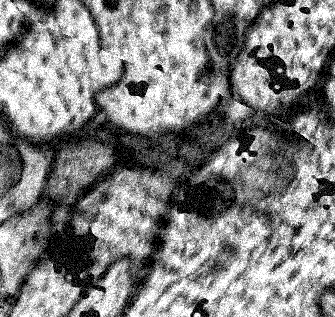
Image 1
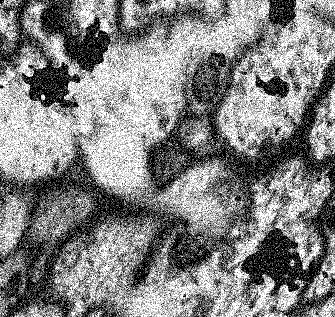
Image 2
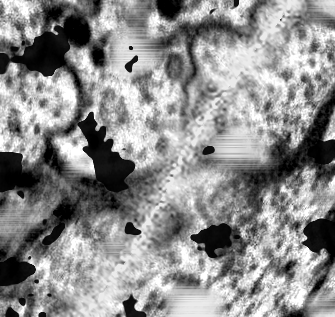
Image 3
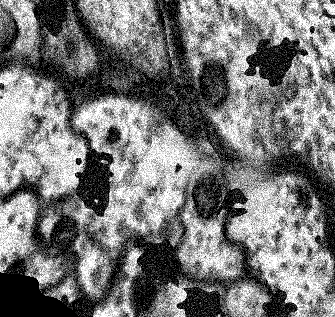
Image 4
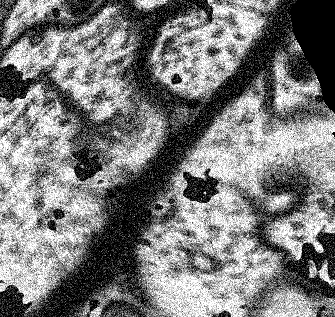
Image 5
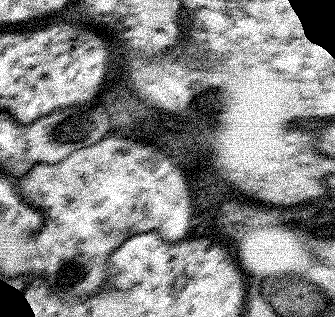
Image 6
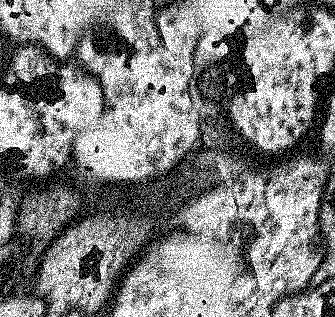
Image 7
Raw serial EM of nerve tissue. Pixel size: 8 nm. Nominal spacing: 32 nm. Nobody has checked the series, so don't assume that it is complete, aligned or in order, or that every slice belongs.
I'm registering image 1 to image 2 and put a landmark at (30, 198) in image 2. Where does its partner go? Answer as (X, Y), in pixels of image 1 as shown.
(49, 156)

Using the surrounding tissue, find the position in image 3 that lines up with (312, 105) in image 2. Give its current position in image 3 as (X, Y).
(322, 109)

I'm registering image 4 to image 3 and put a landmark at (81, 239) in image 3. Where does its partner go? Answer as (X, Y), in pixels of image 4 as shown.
(127, 38)

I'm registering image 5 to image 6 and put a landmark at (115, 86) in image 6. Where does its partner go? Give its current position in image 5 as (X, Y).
(170, 109)

